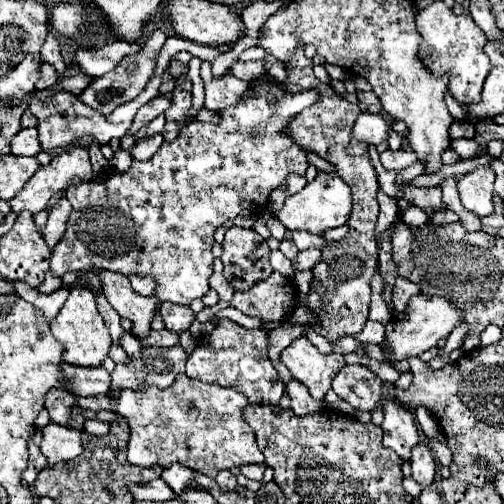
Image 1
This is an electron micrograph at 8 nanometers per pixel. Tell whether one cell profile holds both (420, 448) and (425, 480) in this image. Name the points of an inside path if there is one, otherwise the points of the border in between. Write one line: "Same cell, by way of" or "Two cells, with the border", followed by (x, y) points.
Same cell, by way of (426, 454)

